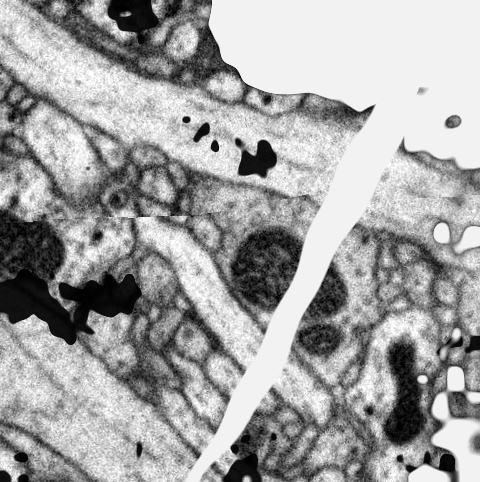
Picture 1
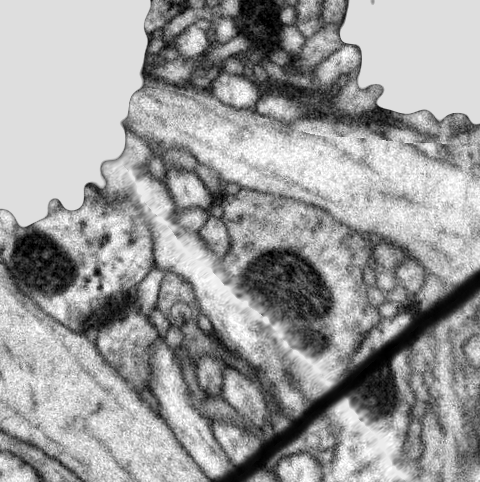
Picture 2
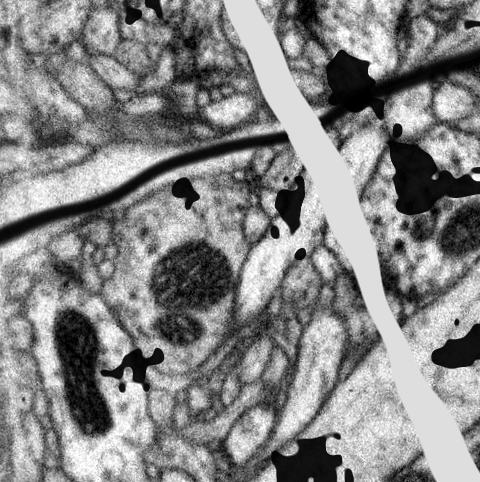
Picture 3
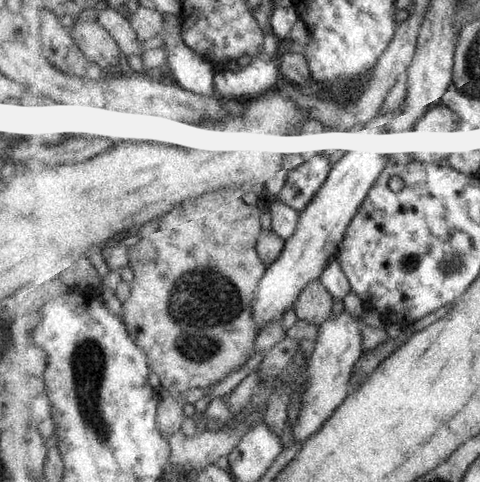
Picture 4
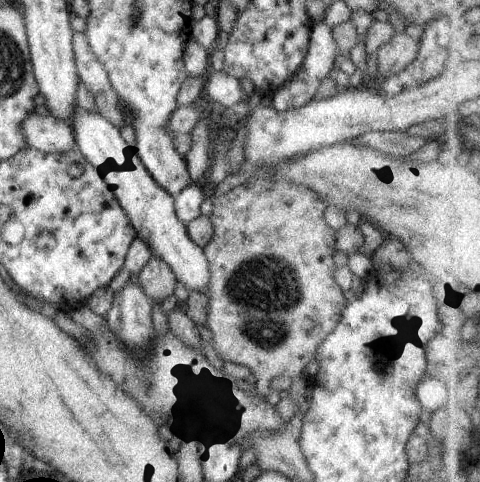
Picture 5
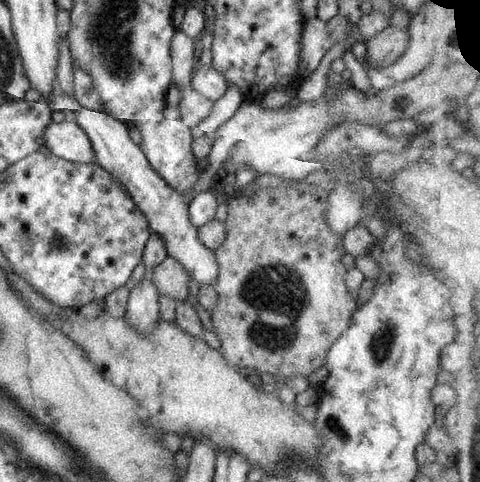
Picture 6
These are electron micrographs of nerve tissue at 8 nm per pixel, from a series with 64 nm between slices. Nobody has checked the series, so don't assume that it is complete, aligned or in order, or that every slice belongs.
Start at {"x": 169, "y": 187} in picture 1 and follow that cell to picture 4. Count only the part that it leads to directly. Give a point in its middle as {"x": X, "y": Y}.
{"x": 301, "y": 184}

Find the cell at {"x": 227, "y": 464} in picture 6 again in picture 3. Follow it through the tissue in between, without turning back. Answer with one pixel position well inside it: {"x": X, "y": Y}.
{"x": 250, "y": 432}

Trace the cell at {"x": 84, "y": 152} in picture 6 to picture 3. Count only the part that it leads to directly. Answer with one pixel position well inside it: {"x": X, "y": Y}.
{"x": 450, "y": 102}

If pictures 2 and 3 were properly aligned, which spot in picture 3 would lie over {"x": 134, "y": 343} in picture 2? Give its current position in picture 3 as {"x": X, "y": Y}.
{"x": 349, "y": 324}

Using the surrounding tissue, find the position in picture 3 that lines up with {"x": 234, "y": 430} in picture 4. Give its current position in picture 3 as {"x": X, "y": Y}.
{"x": 227, "y": 418}

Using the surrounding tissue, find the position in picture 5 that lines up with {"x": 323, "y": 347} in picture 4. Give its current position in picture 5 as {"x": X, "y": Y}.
{"x": 147, "y": 331}

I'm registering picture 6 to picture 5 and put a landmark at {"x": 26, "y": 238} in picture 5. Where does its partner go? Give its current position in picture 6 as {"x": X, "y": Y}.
{"x": 39, "y": 242}

